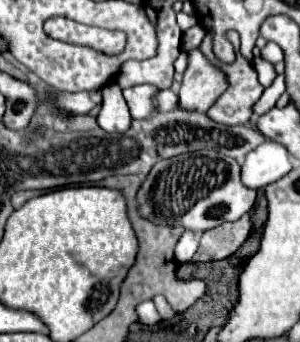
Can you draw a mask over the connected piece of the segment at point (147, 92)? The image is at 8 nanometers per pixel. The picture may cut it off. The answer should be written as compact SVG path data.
M150 84L132 86L132 88L124 90L124 98L128 102L132 118L142 120L142 118L148 118L148 116L152 116L156 112L154 94L158 94L158 90L160 90L158 86L150 86Z

